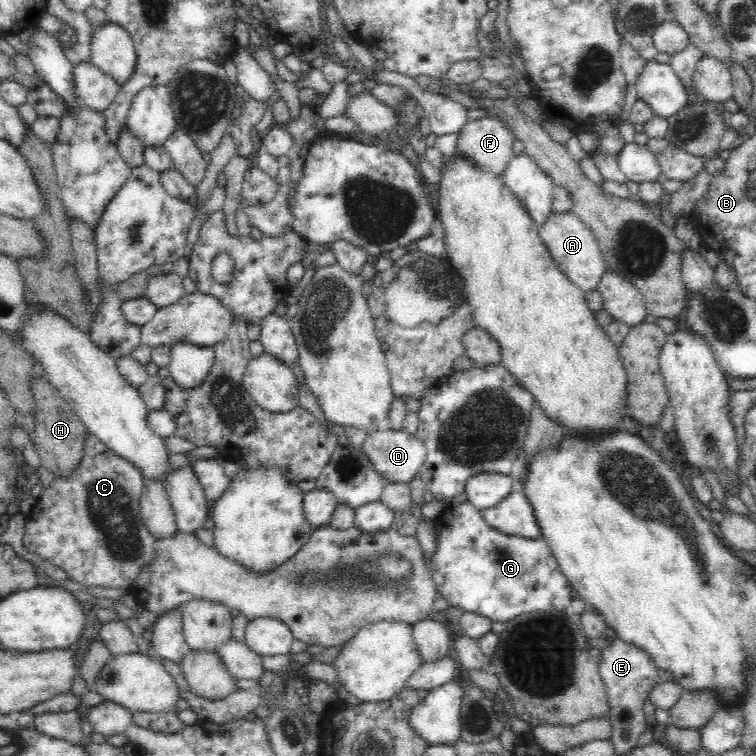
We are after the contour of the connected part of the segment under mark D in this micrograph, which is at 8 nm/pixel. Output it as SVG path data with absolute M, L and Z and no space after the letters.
M385 426L377 431L367 432L361 449L370 458L374 470L380 475L384 475L392 483L409 483L420 472L427 454L424 444L415 434L406 431L404 427L390 429Z

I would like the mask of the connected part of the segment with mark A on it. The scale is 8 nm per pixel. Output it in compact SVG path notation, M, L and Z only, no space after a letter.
M550 212L546 222L539 226L539 238L562 272L584 292L597 289L598 281L607 269L597 239L576 213Z

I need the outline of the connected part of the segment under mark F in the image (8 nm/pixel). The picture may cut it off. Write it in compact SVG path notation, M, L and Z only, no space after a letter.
M485 115L474 121L466 121L459 132L456 152L481 170L502 176L509 162L516 156L513 151L515 139L501 120Z

